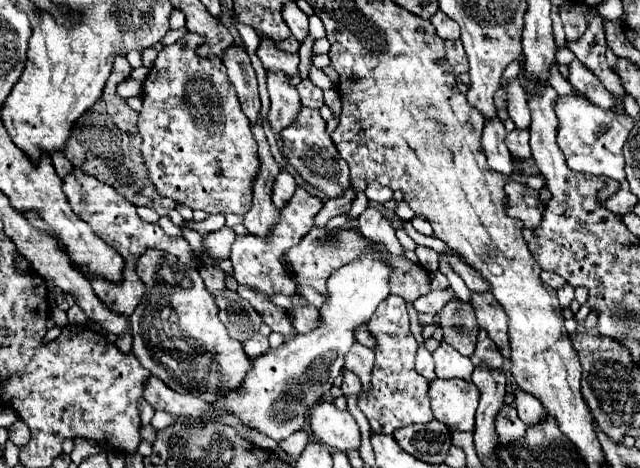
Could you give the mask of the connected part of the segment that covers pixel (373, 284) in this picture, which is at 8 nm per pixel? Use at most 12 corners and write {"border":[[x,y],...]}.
{"border":[[379,246],[327,280],[321,324],[215,402],[273,440],[329,394],[389,296]]}

